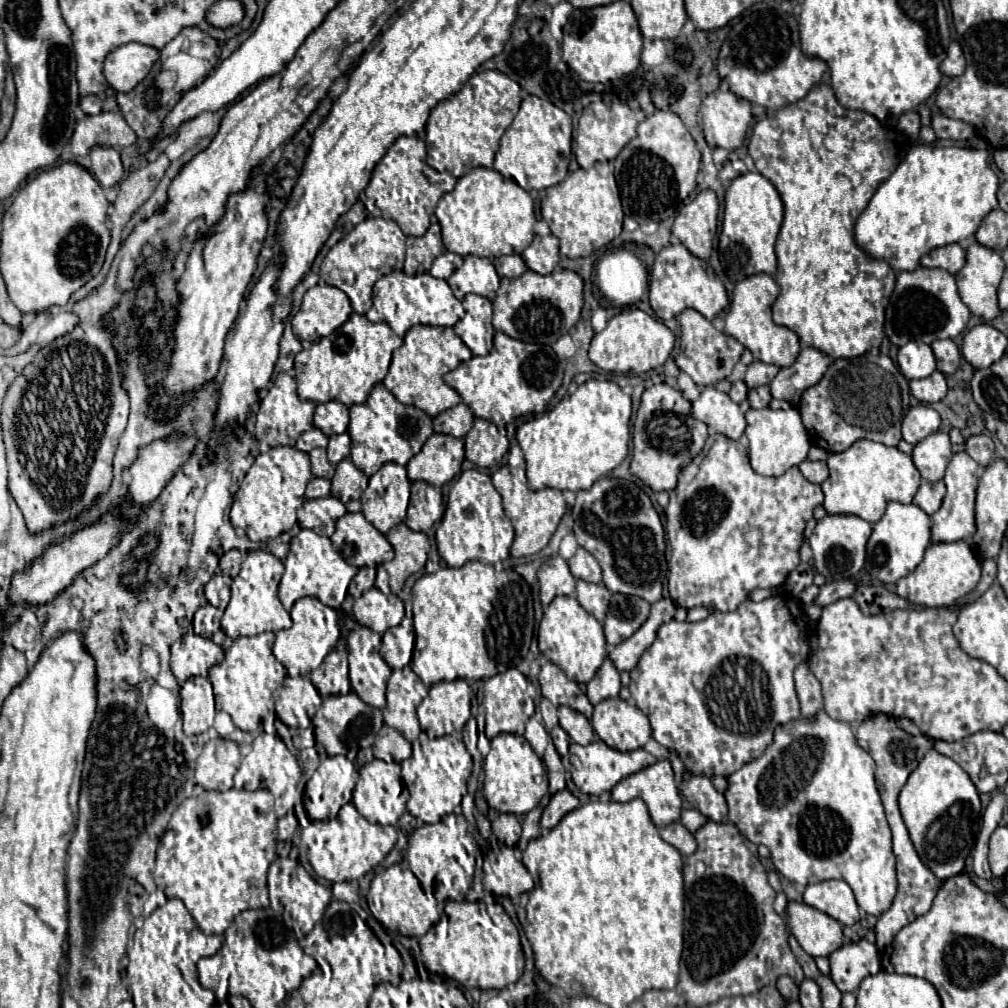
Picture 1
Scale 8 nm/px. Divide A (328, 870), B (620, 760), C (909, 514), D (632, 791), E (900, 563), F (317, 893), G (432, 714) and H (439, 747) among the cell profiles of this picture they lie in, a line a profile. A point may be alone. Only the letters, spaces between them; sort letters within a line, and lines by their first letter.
A
B
C E
D
F
G
H

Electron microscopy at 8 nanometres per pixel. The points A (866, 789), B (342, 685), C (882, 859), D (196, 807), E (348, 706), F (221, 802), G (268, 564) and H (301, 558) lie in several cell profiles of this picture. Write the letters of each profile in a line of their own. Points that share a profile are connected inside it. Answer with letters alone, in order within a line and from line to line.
A C
B
D F
E
G
H

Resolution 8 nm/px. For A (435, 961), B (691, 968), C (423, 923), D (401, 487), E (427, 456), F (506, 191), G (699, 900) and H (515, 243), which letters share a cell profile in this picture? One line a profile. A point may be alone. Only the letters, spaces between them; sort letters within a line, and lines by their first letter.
A
B G
C
D
E
F H

